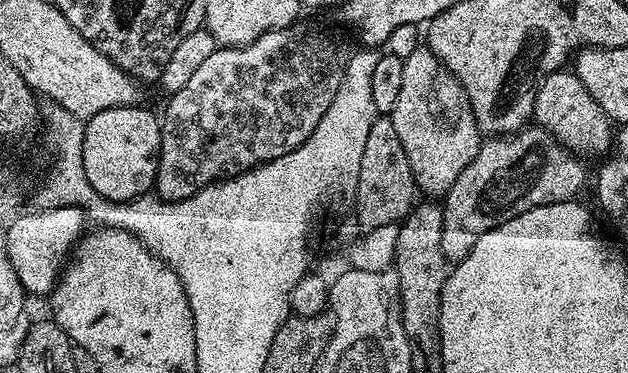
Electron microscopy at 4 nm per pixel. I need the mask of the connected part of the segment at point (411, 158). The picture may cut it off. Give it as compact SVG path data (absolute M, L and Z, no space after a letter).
M418 45L410 56L403 60L403 81L399 84L399 97L395 97L395 109L391 116L395 125L395 133L399 133L399 141L403 141L403 150L407 153L407 161L411 165L411 173L413 174L413 182L418 192L426 191L426 196L443 197L451 189L451 185L455 185L455 181L459 177L459 173L463 173L463 169L467 165L471 165L471 161L475 157L475 153L479 153L483 142L483 132L477 128L475 121L475 113L471 109L471 101L467 97L467 93L463 89L463 85L456 77L450 73L437 59L435 52L429 50L428 46Z

